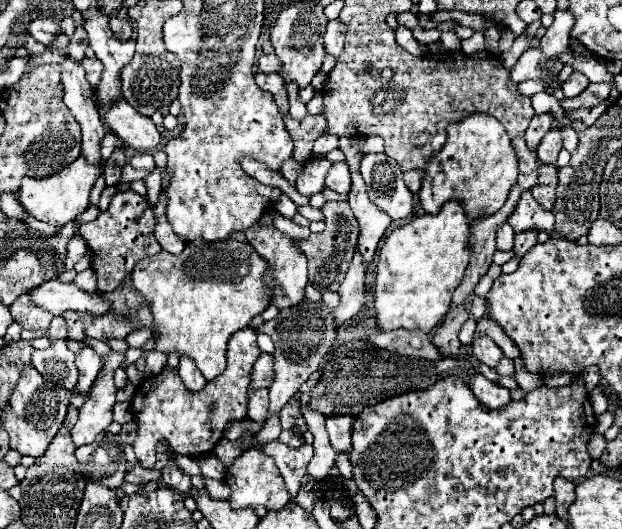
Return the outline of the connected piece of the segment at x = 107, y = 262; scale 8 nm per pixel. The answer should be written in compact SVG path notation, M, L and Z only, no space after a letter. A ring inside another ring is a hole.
M118 191L104 213L100 213L94 221L80 225L80 235L92 251L92 269L98 275L98 291L116 291L132 273L136 261L154 257L162 251L160 243L154 237L154 229L154 205L150 205L146 197L134 191Z

